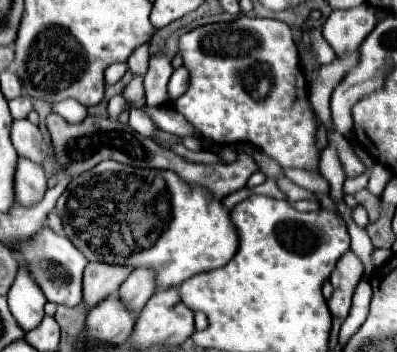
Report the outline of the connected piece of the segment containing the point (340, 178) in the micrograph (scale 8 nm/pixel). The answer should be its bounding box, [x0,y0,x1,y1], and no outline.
[320,146,346,200]

